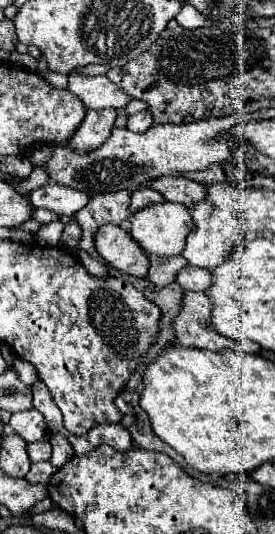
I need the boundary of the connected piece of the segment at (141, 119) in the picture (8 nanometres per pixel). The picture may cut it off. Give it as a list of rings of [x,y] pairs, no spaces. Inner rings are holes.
[[[139,112],[139,114],[129,116],[127,128],[129,128],[131,132],[145,132],[151,124],[153,124],[153,116],[151,116],[151,112]]]

